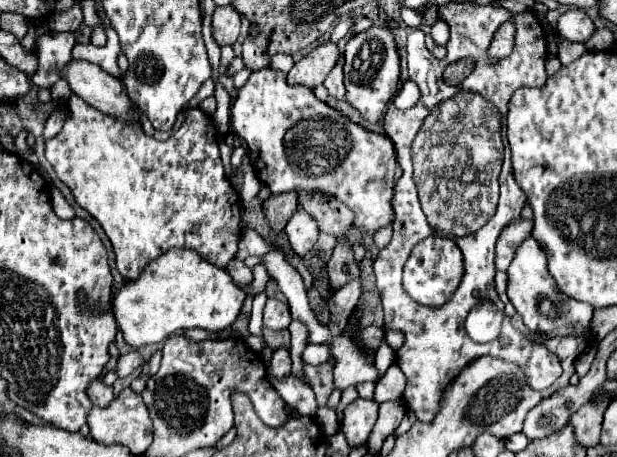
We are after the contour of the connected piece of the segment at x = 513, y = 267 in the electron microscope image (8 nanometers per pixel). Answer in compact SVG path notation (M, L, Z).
M528 238L526 242L522 242L522 246L516 250L516 256L508 268L508 290L506 292L516 312L522 316L526 328L532 334L556 338L556 336L586 336L586 332L592 330L590 304L578 302L572 298L566 298L566 302L562 302L560 290L546 270L546 254L542 252L542 248L538 246L534 238Z

